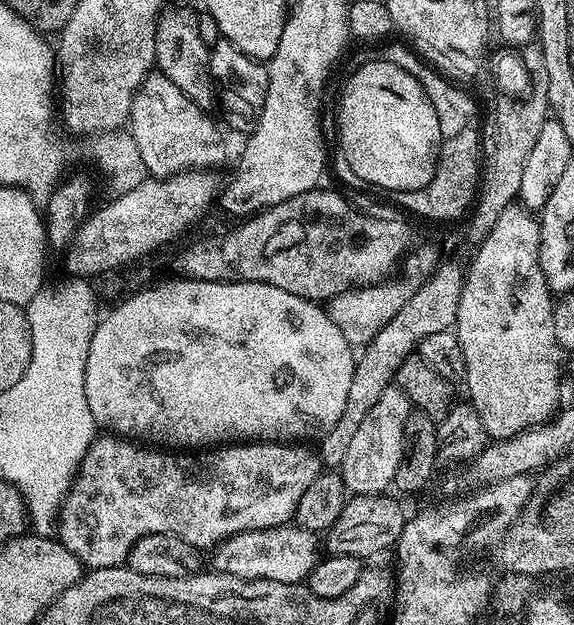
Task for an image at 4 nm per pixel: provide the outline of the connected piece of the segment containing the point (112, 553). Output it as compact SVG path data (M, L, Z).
M99 436L88 450L79 472L75 477L75 482L70 494L65 499L62 510L59 513L57 523L57 538L63 543L73 556L77 556L84 567L92 570L101 568L113 568L122 566L127 561L127 553L133 548L141 536L152 534L153 532L169 532L173 536L181 536L190 546L196 548L214 547L223 539L240 534L246 530L260 530L270 526L282 526L290 523L295 514L297 500L301 500L305 488L313 484L313 480L321 473L321 463L318 453L314 449L306 450L308 447L303 444L284 444L282 442L244 442L242 444L228 444L218 448L207 448L202 452L168 452L163 448L148 448L143 444L136 444L134 441L118 436Z

